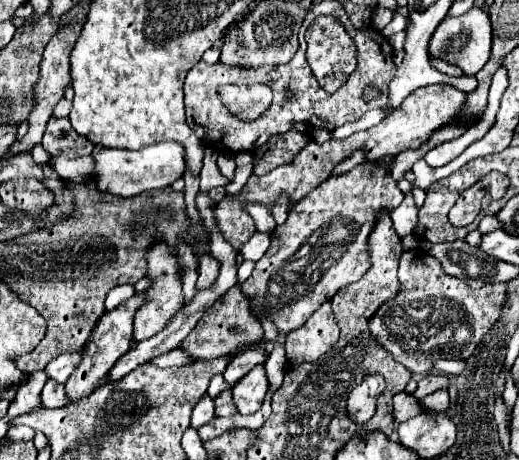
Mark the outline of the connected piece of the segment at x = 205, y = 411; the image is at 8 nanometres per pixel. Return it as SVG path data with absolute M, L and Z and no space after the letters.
M206 394L200 402L198 402L198 406L192 410L192 428L202 428L204 424L208 424L208 422L212 422L214 420L214 400Z

